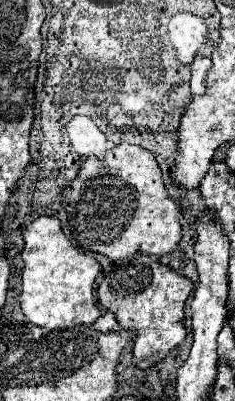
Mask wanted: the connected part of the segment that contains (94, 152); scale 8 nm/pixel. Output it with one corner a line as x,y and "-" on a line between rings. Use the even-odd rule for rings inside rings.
74,116
72,122
68,122
66,130
68,130
70,144
82,156
102,158
102,154
106,154
106,150
110,148
108,138
102,134
102,130
96,126
92,118

